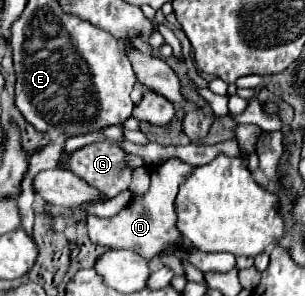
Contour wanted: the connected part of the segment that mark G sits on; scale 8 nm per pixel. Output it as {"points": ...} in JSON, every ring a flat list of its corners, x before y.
{"points":[[109,141,91,143,69,153,63,169,85,179,89,187,97,189,101,199,113,199,131,183,131,171,123,163,123,151]]}

